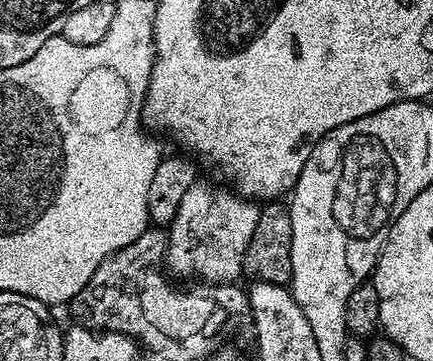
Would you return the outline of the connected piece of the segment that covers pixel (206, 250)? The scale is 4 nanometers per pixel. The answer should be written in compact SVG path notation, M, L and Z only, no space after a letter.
M198 180L193 182L183 195L179 212L175 212L175 220L167 227L169 247L165 253L165 265L174 279L189 278L185 280L196 280L201 284L233 284L238 281L237 277L242 277L247 244L251 244L251 236L255 236L261 206L256 201L242 198L226 186L216 186L213 182Z

